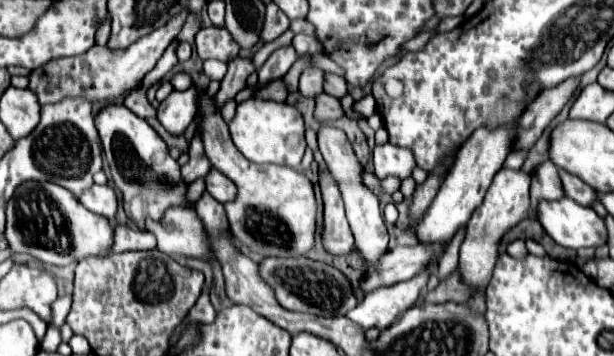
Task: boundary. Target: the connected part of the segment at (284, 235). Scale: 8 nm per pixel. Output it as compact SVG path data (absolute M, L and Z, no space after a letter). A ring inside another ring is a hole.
M200 91L196 103L200 113L198 135L204 143L206 157L210 159L212 167L230 177L238 189L236 199L224 205L232 233L252 251L268 257L300 257L308 253L314 245L316 233L316 199L308 177L288 167L256 165L244 159L230 139L228 125L222 119L220 109L216 109L214 97Z

